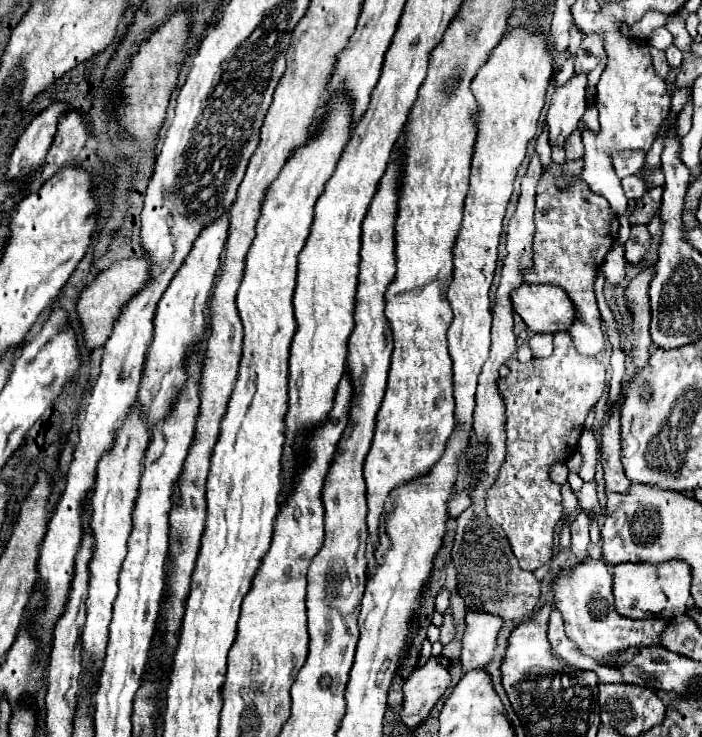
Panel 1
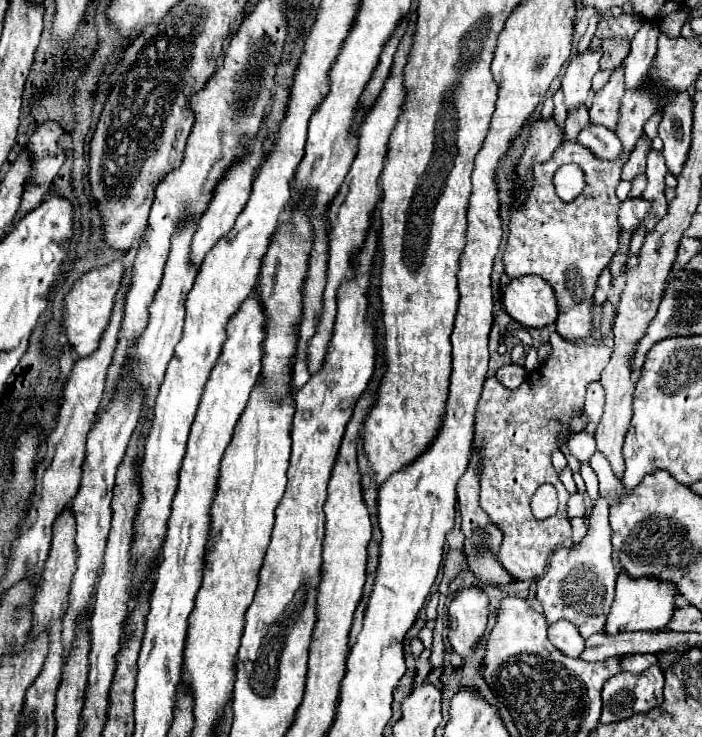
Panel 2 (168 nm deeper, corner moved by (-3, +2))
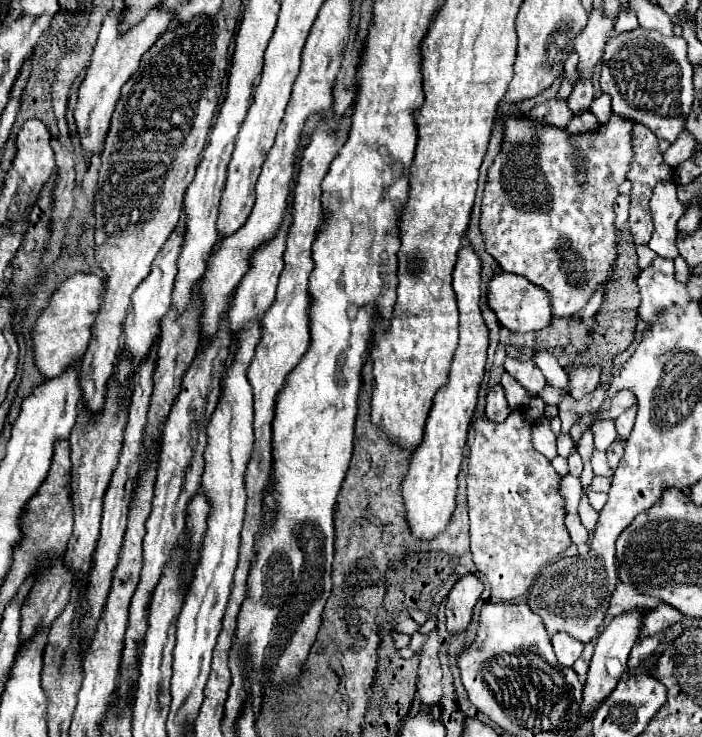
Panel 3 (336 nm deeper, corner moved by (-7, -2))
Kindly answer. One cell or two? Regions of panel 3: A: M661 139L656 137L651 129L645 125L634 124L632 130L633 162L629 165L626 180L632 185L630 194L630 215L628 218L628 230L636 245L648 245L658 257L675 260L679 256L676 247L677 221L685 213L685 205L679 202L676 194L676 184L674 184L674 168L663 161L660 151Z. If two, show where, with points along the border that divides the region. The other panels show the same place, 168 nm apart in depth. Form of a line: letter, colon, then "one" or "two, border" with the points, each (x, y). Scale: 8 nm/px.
A: two, border (672, 183), (659, 182), (652, 191), (649, 207), (654, 230), (648, 244)

